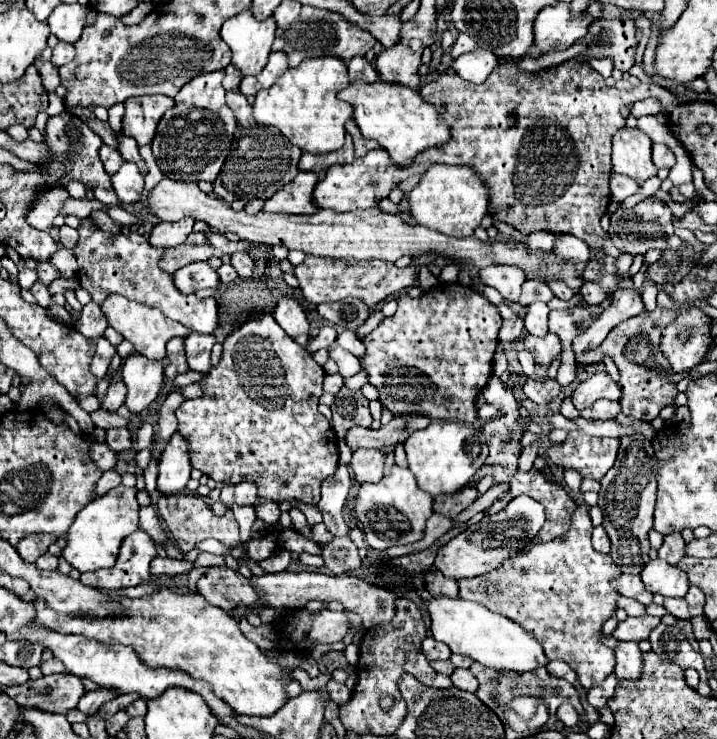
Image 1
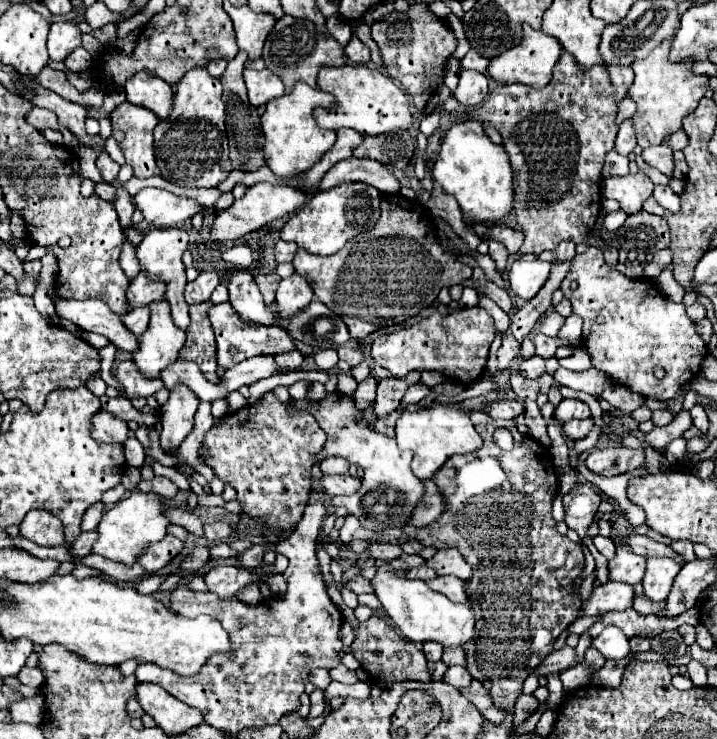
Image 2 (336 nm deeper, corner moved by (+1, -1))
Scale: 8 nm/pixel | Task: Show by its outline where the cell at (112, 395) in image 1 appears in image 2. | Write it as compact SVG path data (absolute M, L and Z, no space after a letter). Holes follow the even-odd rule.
M130 360L130 362L120 362L120 364L116 364L116 368L114 368L114 376L116 376L116 380L122 384L122 388L124 388L124 392L126 392L126 398L134 398L134 396L144 396L144 398L148 398L148 396L152 396L152 394L156 394L164 384L162 384L162 380L158 378L158 380L146 380L140 372L138 372L138 368L134 368L134 362Z

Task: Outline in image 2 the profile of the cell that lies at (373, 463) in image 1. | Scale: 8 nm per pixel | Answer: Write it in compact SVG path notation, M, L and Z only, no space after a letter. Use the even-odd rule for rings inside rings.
M342 474L342 476L322 476L322 488L330 492L330 496L350 496L360 490L362 480L358 476Z

